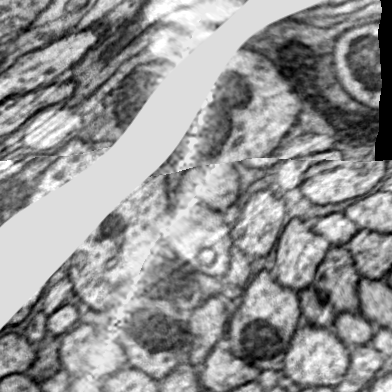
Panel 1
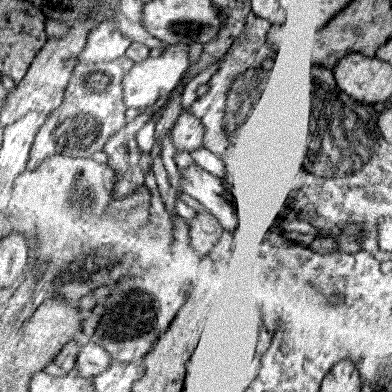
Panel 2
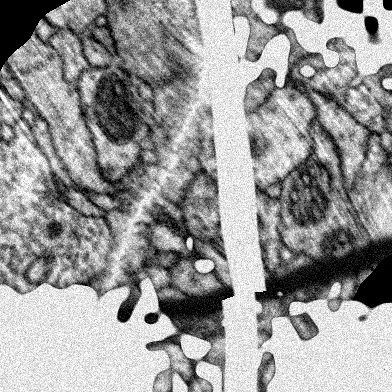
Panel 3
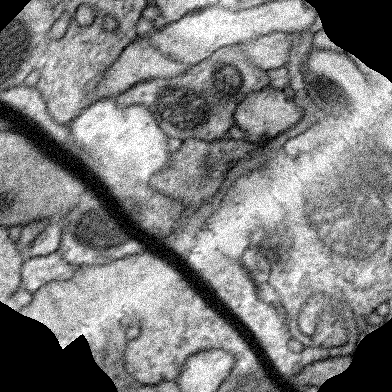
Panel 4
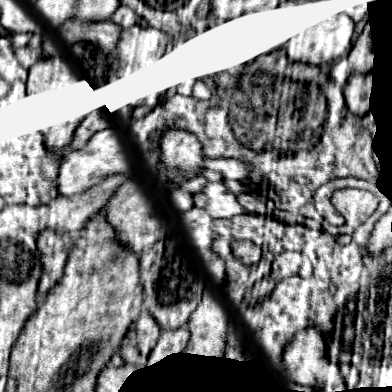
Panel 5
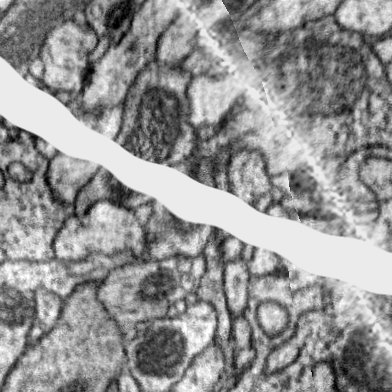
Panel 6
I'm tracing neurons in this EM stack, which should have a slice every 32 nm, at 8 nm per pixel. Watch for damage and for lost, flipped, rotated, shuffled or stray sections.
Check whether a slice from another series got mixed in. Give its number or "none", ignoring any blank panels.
1

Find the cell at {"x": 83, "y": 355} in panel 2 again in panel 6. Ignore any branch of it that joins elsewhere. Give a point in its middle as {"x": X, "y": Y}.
{"x": 129, "y": 391}

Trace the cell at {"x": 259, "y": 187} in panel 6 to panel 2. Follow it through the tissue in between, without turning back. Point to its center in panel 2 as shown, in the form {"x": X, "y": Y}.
{"x": 188, "y": 134}

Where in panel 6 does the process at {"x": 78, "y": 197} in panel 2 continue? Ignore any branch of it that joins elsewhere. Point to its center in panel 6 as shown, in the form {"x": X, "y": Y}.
{"x": 105, "y": 230}

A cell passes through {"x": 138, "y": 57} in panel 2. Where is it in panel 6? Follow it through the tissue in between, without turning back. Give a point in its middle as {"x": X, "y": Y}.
{"x": 195, "y": 63}

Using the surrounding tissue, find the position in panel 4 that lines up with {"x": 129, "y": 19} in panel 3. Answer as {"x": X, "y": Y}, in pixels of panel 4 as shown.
{"x": 19, "y": 196}

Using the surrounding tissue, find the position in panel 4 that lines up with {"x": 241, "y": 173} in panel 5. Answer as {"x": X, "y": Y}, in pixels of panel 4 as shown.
{"x": 276, "y": 229}

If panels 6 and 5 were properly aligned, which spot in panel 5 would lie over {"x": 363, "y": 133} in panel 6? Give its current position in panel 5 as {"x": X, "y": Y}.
{"x": 329, "y": 165}

